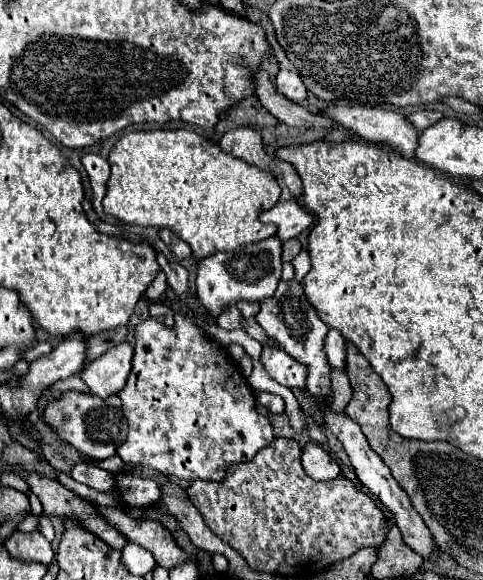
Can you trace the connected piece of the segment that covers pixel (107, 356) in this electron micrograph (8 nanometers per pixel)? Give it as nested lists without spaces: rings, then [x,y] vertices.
[[[123,341],[89,363],[89,367],[85,367],[79,375],[89,385],[91,393],[107,399],[125,387],[131,371],[131,357],[133,345],[129,345],[129,341]]]

